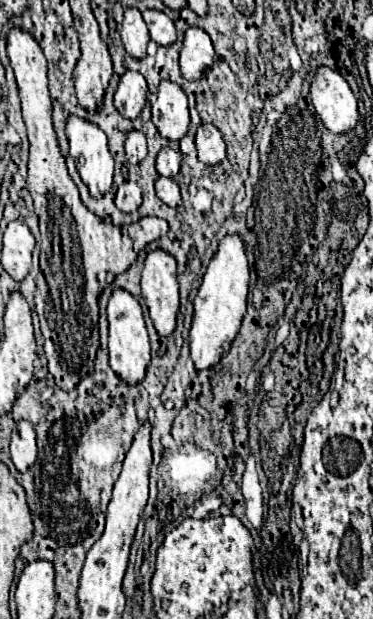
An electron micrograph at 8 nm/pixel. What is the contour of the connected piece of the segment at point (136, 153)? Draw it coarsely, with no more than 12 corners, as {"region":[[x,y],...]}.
{"region":[[140,130],[126,134],[126,158],[138,164],[146,158],[146,136]]}

